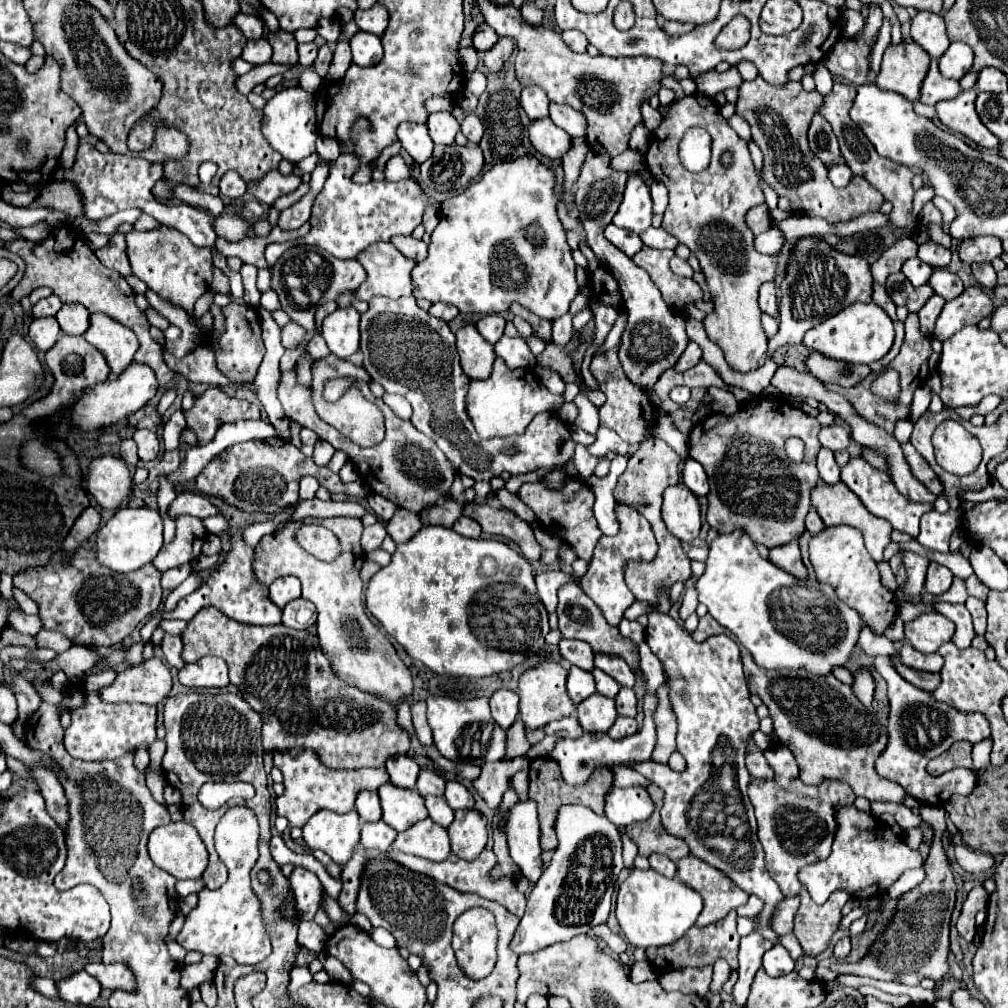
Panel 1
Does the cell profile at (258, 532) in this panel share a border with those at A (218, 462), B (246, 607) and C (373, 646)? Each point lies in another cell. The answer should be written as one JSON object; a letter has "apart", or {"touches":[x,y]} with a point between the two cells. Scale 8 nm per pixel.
{"A":{"touches":[285,509]},"B":{"touches":[244,542]},"C":{"touches":[263,536]}}

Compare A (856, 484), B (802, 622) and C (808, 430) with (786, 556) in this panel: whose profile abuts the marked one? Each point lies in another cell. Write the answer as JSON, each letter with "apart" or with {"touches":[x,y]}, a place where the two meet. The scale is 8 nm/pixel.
{"A":"apart","B":{"touches":[786,570]},"C":{"touches":[783,544]}}

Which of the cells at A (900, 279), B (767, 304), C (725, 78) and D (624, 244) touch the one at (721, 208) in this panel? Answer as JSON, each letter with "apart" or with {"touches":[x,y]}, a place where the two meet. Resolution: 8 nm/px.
{"A":"apart","B":{"touches":[758,293]},"C":{"touches":[705,95]},"D":"apart"}

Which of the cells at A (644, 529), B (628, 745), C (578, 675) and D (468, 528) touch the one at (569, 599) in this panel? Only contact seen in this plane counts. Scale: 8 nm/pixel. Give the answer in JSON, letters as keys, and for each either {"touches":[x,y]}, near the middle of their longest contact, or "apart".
{"A":{"touches":[597,606]},"B":{"touches":[638,657]},"C":"apart","D":"apart"}

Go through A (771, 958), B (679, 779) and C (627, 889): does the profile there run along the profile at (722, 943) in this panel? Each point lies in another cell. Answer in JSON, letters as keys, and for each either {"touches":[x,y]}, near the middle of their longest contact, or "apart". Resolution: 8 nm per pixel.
{"A":"apart","B":{"touches":[736,927]},"C":{"touches":[672,942]}}

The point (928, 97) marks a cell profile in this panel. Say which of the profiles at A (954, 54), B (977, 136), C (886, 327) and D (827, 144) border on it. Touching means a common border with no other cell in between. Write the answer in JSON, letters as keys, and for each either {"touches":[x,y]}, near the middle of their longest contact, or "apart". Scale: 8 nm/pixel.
{"A":{"touches":[943,74]},"B":{"touches":[949,99]},"C":"apart","D":"apart"}

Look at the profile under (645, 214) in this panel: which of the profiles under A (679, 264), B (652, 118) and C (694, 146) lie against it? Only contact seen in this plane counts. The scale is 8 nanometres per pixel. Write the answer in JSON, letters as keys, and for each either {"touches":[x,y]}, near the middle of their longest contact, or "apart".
{"A":"apart","B":"apart","C":"apart"}

